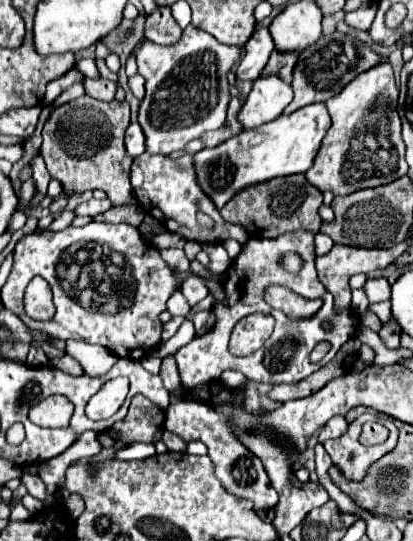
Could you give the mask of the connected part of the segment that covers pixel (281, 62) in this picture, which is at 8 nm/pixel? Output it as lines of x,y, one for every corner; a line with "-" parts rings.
273,51
261,77
267,77
267,75
279,75
283,77
285,83
291,81
291,71
293,71
293,65
297,61
297,55
295,53
277,53

